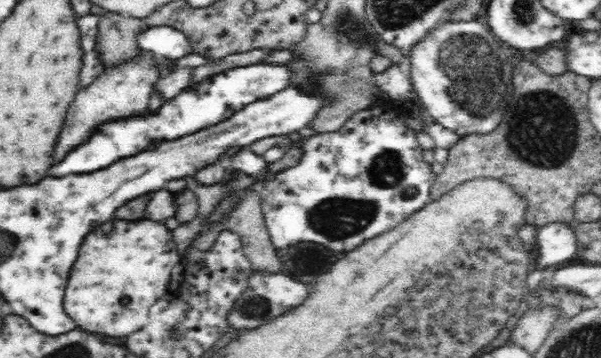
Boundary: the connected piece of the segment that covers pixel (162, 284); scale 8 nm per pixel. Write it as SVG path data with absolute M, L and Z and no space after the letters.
M145 218L142 221L116 219L90 231L82 241L80 255L70 273L70 281L64 297L66 313L78 323L78 327L106 337L122 338L142 329L148 319L150 307L166 293L171 276L181 261L172 236L172 231L163 223Z

